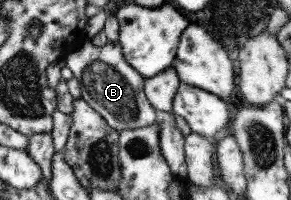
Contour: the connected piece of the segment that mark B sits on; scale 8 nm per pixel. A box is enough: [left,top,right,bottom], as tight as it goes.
[63,41,156,132]

